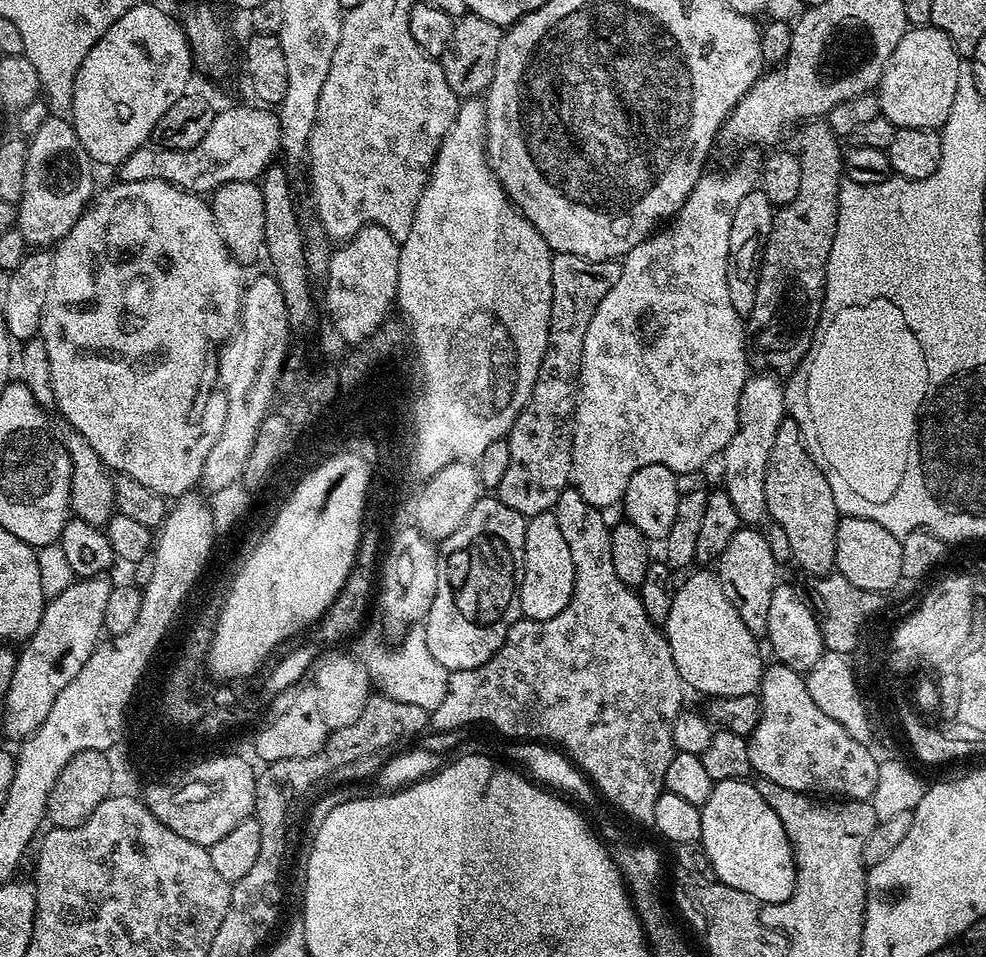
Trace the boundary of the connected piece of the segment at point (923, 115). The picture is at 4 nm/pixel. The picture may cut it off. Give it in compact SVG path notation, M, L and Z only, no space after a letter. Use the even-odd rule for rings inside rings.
M931 26L909 27L902 42L894 46L894 54L890 54L890 62L880 79L880 114L897 129L943 128L946 118L950 118L950 106L954 106L954 90L958 90L958 66L961 62L962 57L957 54L945 32Z

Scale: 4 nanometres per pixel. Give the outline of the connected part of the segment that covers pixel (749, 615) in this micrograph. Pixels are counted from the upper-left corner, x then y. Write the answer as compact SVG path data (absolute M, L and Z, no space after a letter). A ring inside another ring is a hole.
M741 526L730 546L722 550L718 561L720 585L726 598L730 598L730 606L738 610L738 618L746 622L746 630L750 630L757 638L763 637L768 631L770 597L778 583L776 571L778 565L774 554L770 554L770 542L766 542L763 531L756 526Z

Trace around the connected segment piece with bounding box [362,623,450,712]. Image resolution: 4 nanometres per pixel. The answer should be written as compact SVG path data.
M421 623L409 625L401 636L402 642L396 649L384 644L368 647L362 655L363 666L367 670L369 681L381 695L390 697L392 701L409 702L410 705L431 712L442 704L446 696L450 673L430 653Z

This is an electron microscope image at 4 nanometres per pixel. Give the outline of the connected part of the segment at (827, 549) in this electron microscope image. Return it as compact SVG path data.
M785 418L778 426L778 434L774 434L774 447L766 466L766 506L771 523L786 530L794 564L812 578L829 575L836 566L836 535L841 515L826 474L808 453L798 422L790 418Z

